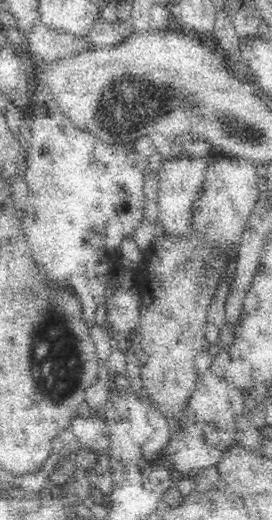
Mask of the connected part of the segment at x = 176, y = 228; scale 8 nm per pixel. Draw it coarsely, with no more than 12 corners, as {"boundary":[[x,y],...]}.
{"boundary":[[178,152],[157,176],[161,233],[187,238],[208,159]]}

